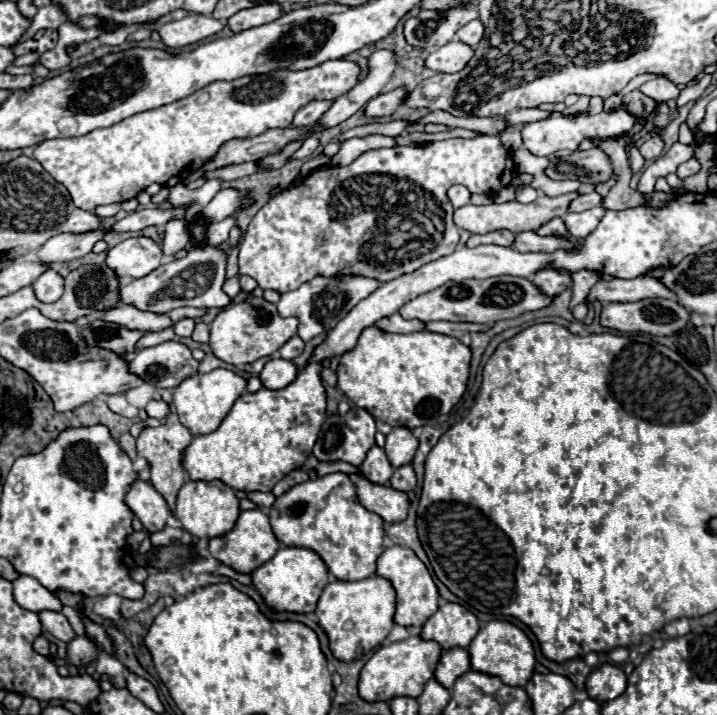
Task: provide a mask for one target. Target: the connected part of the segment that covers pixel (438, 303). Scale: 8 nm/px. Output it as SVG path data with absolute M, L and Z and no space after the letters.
M500 275L500 277L488 277L488 279L466 279L462 283L448 283L434 291L428 291L406 305L400 307L400 315L404 319L420 319L420 321L470 321L470 323L496 323L500 319L512 319L526 311L542 309L552 301L550 297L544 297L528 279L524 277L512 277L512 275Z

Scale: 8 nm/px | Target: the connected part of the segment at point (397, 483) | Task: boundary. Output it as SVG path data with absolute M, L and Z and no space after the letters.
M404 465L400 469L394 471L392 479L390 479L390 485L396 489L396 491L402 491L402 493L410 493L414 487L416 487L416 475L412 471L412 465Z

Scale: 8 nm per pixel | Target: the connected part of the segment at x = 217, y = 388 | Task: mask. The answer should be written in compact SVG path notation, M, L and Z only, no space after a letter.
M214 369L210 373L196 373L188 377L188 381L182 381L174 389L174 405L180 417L180 423L192 435L212 433L222 423L222 419L228 415L234 401L244 393L244 389L246 389L246 379L228 369Z

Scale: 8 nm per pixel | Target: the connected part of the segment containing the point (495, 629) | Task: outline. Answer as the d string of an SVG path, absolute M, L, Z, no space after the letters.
M490 621L488 625L484 625L478 631L478 635L472 639L468 653L474 671L500 677L506 685L512 687L524 687L528 683L528 677L532 677L534 673L534 663L536 663L534 647L526 637L526 633L516 625L512 625L510 621Z

